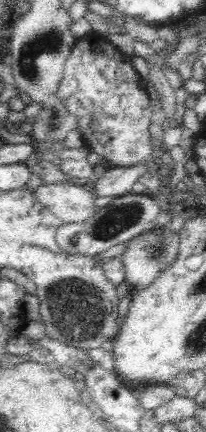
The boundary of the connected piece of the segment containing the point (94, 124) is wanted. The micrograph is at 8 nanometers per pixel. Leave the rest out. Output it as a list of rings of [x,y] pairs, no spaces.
[[[92,31],[75,41],[63,66],[64,73],[55,96],[76,116],[76,128],[80,130],[84,144],[105,161],[94,167],[92,177],[97,178],[110,168],[136,165],[144,165],[154,172],[157,168],[148,131],[152,108],[147,81],[135,70],[131,54],[118,50],[105,36]]]

